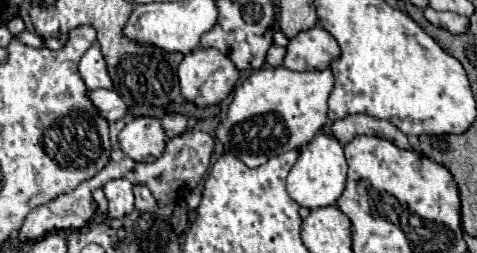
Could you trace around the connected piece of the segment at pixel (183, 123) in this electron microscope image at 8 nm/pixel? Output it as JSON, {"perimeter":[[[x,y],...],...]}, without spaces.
{"perimeter":[[[167,114],[161,122],[163,122],[163,130],[167,132],[169,138],[179,136],[187,128],[187,118],[181,114]]]}

